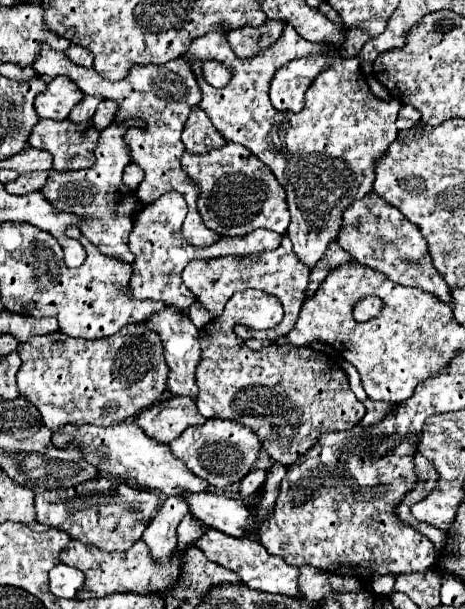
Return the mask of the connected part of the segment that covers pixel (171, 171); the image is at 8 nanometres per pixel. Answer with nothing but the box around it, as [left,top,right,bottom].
[34,47,218,247]

